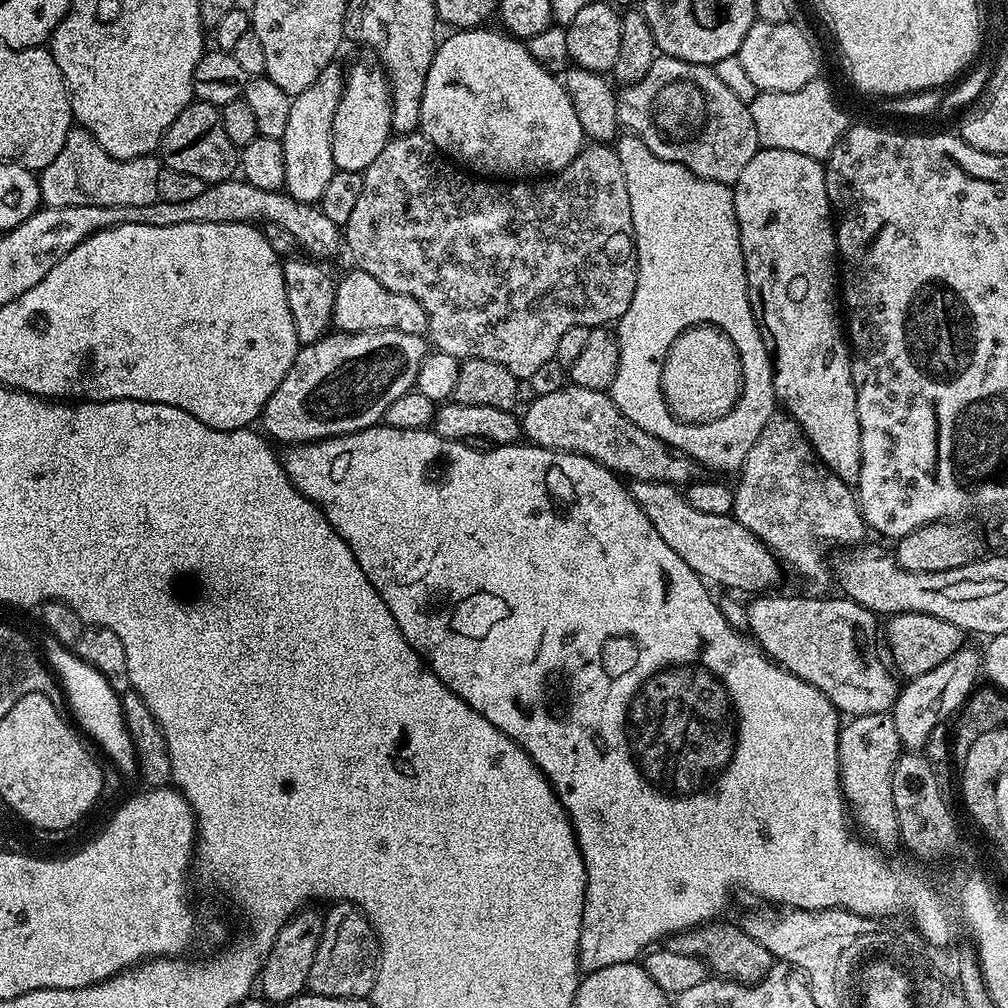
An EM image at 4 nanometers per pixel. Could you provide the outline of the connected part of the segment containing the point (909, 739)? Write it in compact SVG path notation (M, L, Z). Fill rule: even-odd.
M961 646L957 652L950 654L942 666L934 666L921 676L911 677L901 687L896 705L892 707L890 715L894 718L894 726L898 729L901 745L908 750L920 750L927 745L930 734L941 727L944 719L955 717L964 706L964 701L972 695L976 679L982 676L982 656L968 646Z

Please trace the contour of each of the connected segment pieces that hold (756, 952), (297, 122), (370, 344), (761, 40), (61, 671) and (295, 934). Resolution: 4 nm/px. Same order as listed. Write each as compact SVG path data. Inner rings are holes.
M709 922L690 928L687 932L677 932L667 937L666 946L672 952L703 960L711 971L712 968L716 971L713 973L717 977L736 980L740 984L759 984L774 963L770 950L745 932L743 927L720 923L724 922Z
M333 62L314 78L314 82L302 94L292 97L290 119L286 124L283 138L286 154L286 182L284 188L288 195L298 202L319 205L330 178L338 171L334 162L332 149L332 131L334 130L334 110L338 110L338 102L344 89L345 69Z
M336 330L318 342L303 345L286 378L282 378L278 390L270 394L270 402L266 402L263 431L273 441L295 446L314 440L331 440L334 436L379 425L390 402L415 389L418 370L429 351L424 336L402 334L398 330Z
M757 19L750 26L746 38L742 38L742 46L738 53L742 67L746 70L747 77L754 82L761 92L789 92L790 90L802 90L810 81L817 79L816 72L816 48L812 40L799 28L795 22L766 22Z
M45 635L43 639L42 646L40 645L42 658L49 667L49 671L56 676L61 686L63 697L64 699L66 698L70 710L77 720L75 720L75 723L82 732L84 730L104 750L105 754L124 775L134 776L138 770L136 766L136 751L134 750L133 743L130 742L129 731L126 730L119 693L116 693L113 688L109 686L109 683L106 682L106 678L102 676L100 671L94 670L89 663L82 662L82 660L76 656L73 649L58 642L53 636Z
M308 906L305 907L303 910L296 913L295 916L291 916L290 919L288 919L283 926L280 928L280 933L277 934L277 936L274 938L274 942L270 946L270 950L268 951L267 956L264 957L264 963L260 966L260 975L258 977L258 992L260 988L259 995L263 997L263 999L271 1002L273 1005L278 1006L282 1002L286 1002L287 1000L292 1000L294 997L301 995L307 989L308 986L308 979L310 978L310 966L314 966L314 954L318 950L318 942L320 941L320 935L322 934L322 930L324 929L324 912L318 910L318 912L315 912L315 907Z

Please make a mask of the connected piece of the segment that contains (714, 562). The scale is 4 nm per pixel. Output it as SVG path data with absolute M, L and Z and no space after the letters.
M633 480L630 491L634 502L642 506L642 514L646 514L654 530L658 530L662 542L666 542L666 546L670 546L670 550L674 550L674 554L678 554L678 558L682 558L682 562L686 562L686 566L690 566L690 570L697 572L709 585L721 584L724 588L752 592L748 594L760 594L765 590L775 589L772 587L779 582L780 572L782 573L780 561L757 536L750 534L750 530L746 530L746 526L739 524L735 516L701 514L700 511L694 510L694 506L690 506L687 495L674 484L663 484L653 480Z

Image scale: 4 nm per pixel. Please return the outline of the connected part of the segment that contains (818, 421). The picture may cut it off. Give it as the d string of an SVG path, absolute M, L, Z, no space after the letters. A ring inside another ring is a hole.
M761 148L746 162L746 170L738 174L735 185L732 188L732 201L734 202L734 214L740 231L742 242L742 258L746 266L746 282L750 294L750 306L754 310L756 320L760 324L760 332L772 353L772 368L774 370L774 390L779 407L787 415L796 419L798 426L806 434L806 438L812 444L812 449L819 456L821 462L830 471L838 474L842 482L853 486L860 483L860 471L862 470L862 446L860 445L860 427L858 426L858 410L856 409L856 387L852 381L852 357L850 344L846 339L842 320L836 317L836 304L838 308L838 249L836 247L836 229L834 227L834 213L832 205L828 203L826 194L826 178L824 177L824 164L821 161L810 158L806 154L794 154L794 150L778 150L777 148Z

